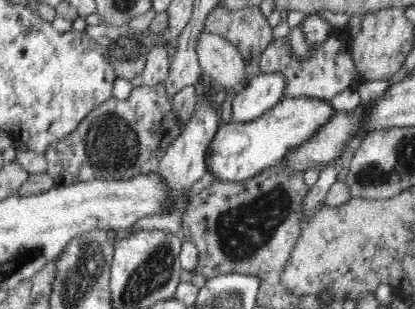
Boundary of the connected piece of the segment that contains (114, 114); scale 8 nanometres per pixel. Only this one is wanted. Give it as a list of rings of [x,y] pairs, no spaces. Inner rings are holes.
[[[142,84],[134,87],[126,100],[112,97],[100,106],[96,106],[96,109],[80,122],[70,137],[58,142],[56,146],[51,146],[44,153],[48,163],[47,173],[52,176],[58,187],[96,180],[128,181],[139,175],[157,172],[160,160],[170,144],[182,134],[184,134],[183,126],[180,126],[172,101],[167,98],[166,92],[163,92],[161,87]]]

